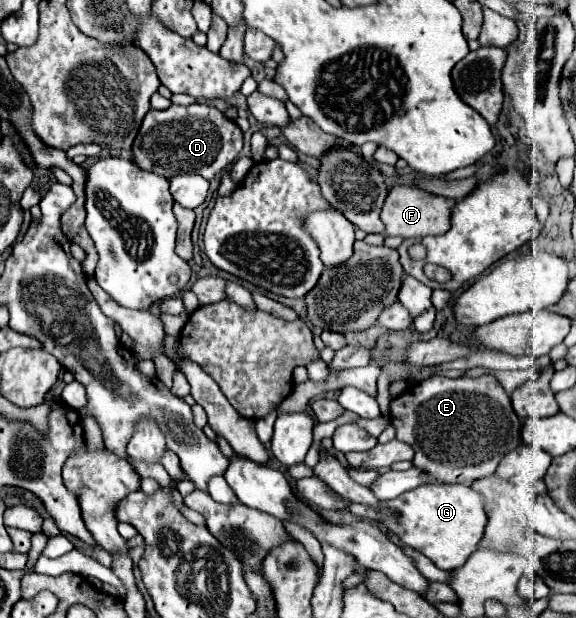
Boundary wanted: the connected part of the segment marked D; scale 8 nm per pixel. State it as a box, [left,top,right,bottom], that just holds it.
[132,103,242,179]

